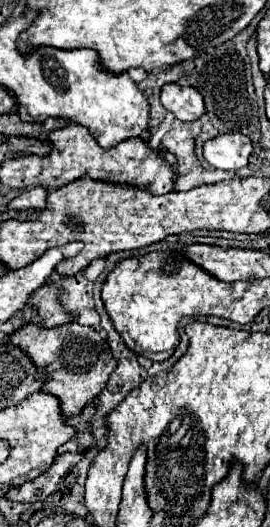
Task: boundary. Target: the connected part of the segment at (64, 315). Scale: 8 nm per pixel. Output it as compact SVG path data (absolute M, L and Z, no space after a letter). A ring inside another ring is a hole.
M44 285L38 289L38 293L32 295L28 305L38 309L38 323L44 327L54 327L54 325L64 325L72 321L72 313L66 311L60 305L60 295L62 291L56 289L54 285Z

